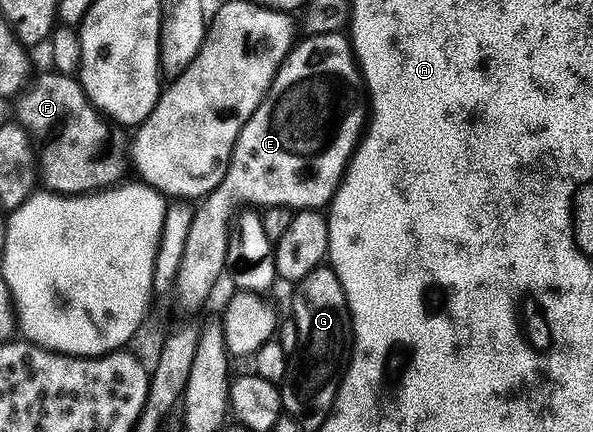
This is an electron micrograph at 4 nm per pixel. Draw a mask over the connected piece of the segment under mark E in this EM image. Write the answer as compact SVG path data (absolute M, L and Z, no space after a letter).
M345 33L316 34L305 40L307 42L299 41L286 57L270 90L242 129L220 188L213 190L194 211L180 277L181 293L186 293L190 298L208 297L214 282L220 281L222 276L224 278L232 223L243 208L287 206L295 212L321 211L329 207L342 185L346 167L350 165L354 151L358 149L368 122L368 110L364 105L364 83L354 57L353 45Z

